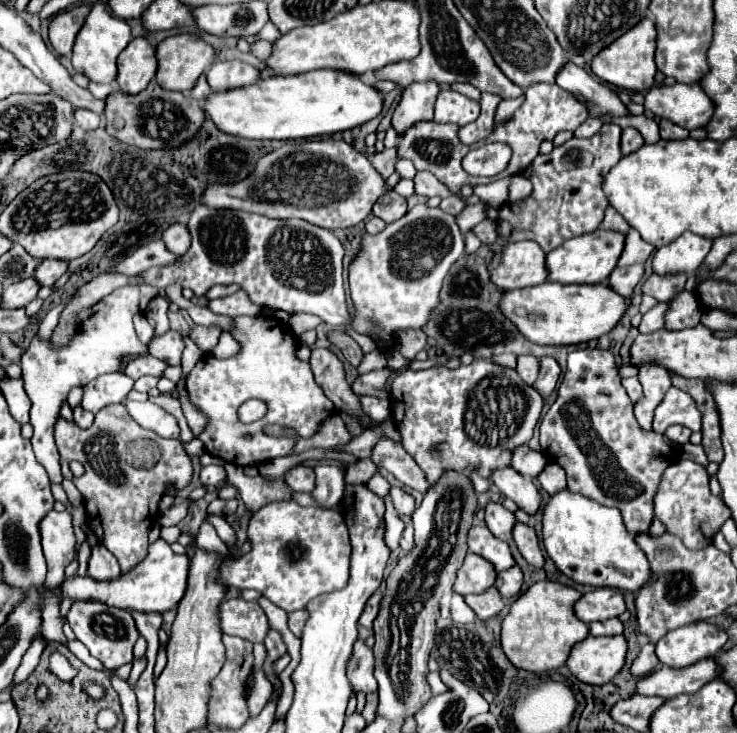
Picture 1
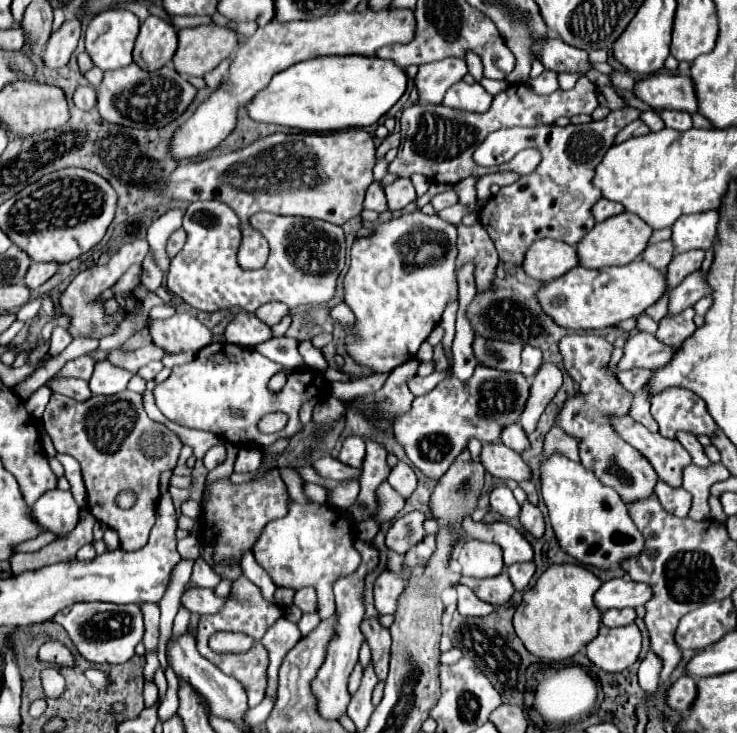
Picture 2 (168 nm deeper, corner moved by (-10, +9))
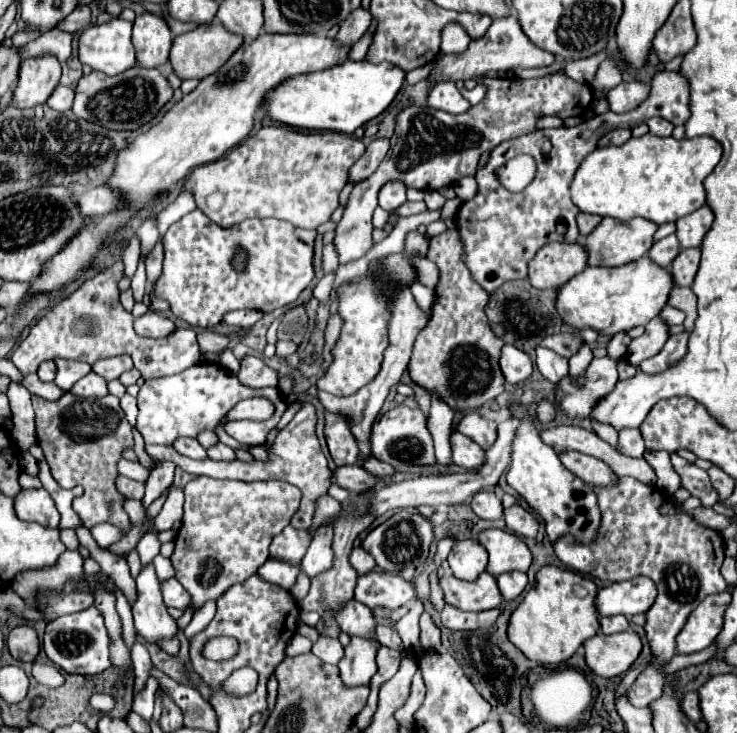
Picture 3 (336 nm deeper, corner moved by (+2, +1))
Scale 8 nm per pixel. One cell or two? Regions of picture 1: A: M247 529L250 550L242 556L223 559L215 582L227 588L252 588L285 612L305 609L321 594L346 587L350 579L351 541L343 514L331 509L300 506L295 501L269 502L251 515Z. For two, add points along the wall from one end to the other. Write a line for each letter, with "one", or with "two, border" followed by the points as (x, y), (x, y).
A: one

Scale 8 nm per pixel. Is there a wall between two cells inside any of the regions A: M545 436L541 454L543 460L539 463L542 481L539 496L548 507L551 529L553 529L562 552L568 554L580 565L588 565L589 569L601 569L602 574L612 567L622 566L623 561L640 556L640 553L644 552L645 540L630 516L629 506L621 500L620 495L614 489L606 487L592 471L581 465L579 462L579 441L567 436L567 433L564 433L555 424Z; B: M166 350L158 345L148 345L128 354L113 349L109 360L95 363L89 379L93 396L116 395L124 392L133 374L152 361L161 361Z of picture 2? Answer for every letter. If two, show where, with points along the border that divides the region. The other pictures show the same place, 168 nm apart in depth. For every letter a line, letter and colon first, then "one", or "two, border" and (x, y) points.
A: two, border (543, 459), (551, 453), (558, 453), (578, 462)
B: two, border (109, 361), (122, 366), (132, 374)

